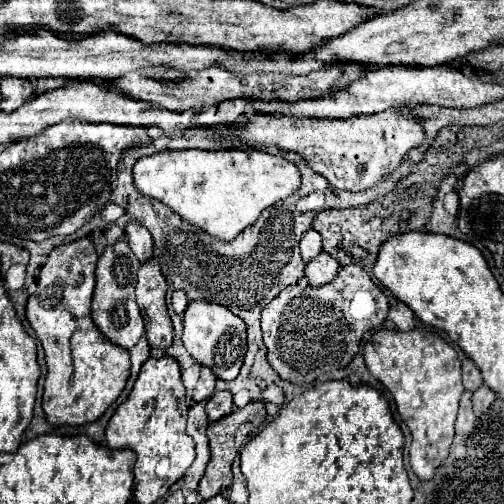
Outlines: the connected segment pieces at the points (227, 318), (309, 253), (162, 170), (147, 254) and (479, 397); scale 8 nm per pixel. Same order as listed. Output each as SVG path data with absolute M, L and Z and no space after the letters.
M204 300L190 302L184 312L184 332L182 342L188 354L202 366L208 366L218 378L234 380L246 356L246 328L244 322L218 304Z
M308 230L300 242L300 254L302 260L308 264L314 256L318 256L322 252L322 236L316 230Z
M256 148L246 150L164 150L152 156L144 156L134 164L134 188L150 198L160 200L170 206L182 220L196 224L202 232L210 234L216 240L230 242L244 228L252 226L260 212L268 206L274 206L278 200L292 196L300 188L298 168L284 160L282 156L272 156Z
M130 222L126 226L126 236L128 236L128 244L132 248L132 252L136 254L136 258L144 264L152 258L152 236L150 232L138 224L138 222Z
M480 386L476 392L474 392L474 396L472 396L472 402L474 402L474 414L476 416L482 416L488 408L490 408L490 404L496 400L496 394L488 388L488 386Z

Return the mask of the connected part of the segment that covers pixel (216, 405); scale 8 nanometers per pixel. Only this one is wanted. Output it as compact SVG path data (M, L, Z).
M228 390L216 392L216 394L208 400L208 404L206 404L206 412L208 412L210 422L220 420L222 416L230 414L232 410L234 410L234 402L232 402L232 394L230 394Z

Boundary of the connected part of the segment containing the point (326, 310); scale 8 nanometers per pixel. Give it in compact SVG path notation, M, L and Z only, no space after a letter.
M348 264L338 270L338 276L320 288L302 288L300 284L284 288L262 312L262 334L268 348L268 364L276 374L296 386L314 384L320 376L346 368L358 352L360 340L366 332L380 328L388 316L388 298L380 286L372 282L368 272L358 264Z

